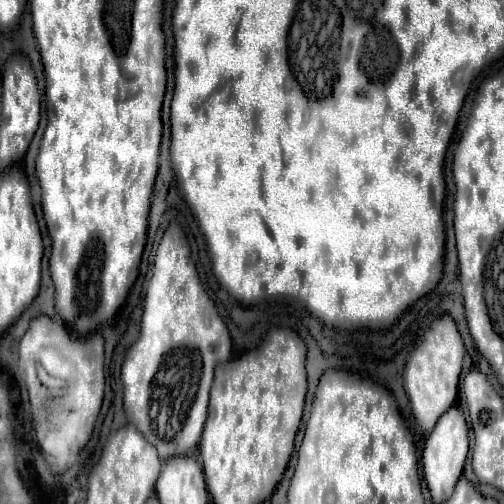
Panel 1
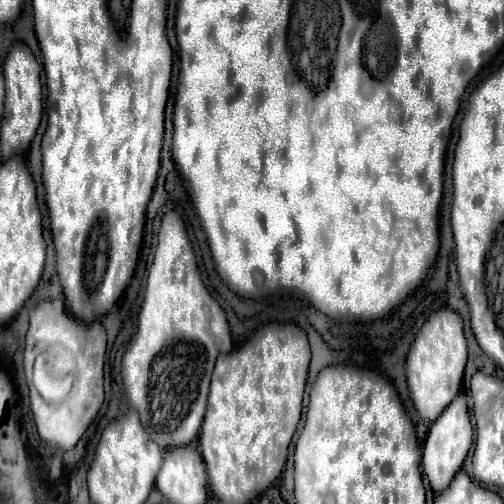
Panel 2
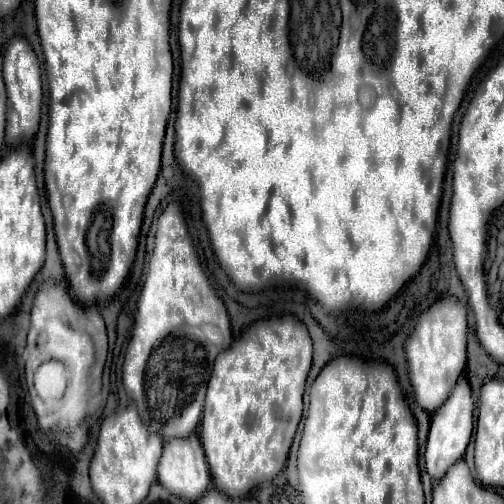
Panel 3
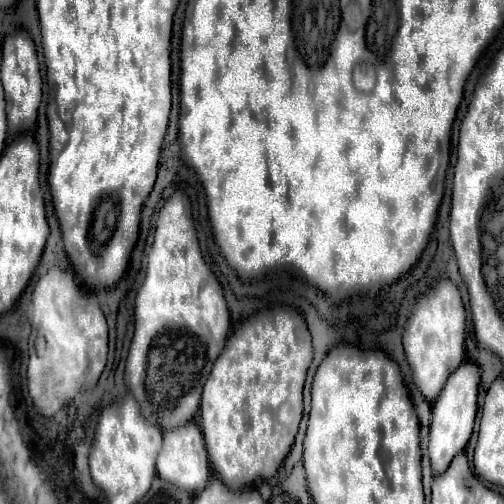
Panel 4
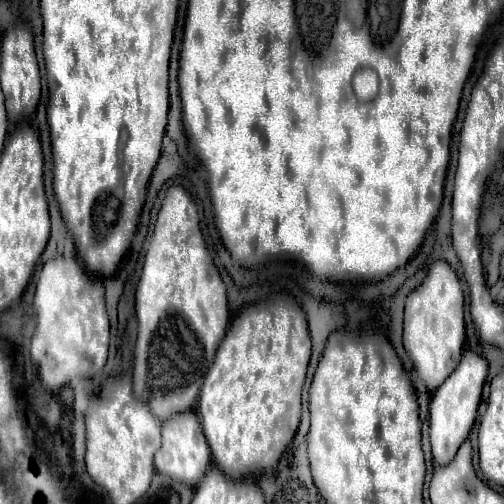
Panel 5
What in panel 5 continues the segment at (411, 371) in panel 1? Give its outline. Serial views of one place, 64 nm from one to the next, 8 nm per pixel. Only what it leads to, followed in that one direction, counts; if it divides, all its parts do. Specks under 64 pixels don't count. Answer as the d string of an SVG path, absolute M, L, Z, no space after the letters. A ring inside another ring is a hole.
M446 260L428 266L422 284L408 294L404 314L404 348L428 390L436 390L458 366L464 346L464 292L456 270Z

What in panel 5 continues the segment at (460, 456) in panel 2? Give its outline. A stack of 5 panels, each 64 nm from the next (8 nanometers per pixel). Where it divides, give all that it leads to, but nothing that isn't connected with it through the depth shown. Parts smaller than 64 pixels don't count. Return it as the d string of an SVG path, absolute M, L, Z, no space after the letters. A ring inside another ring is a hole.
M466 348L464 356L460 358L460 364L456 366L456 372L452 372L452 376L448 376L448 380L444 380L444 384L440 384L440 388L436 388L436 392L432 392L430 442L432 442L432 454L434 454L436 464L450 462L454 458L458 446L468 436L468 432L474 424L474 418L476 418L476 410L480 404L486 376L488 376L488 360L482 354Z

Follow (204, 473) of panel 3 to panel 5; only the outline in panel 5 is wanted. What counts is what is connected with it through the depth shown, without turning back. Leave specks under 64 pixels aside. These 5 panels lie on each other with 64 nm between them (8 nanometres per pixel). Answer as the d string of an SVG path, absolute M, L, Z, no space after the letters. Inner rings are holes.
M180 412L180 416L172 416L172 420L164 420L162 428L162 446L154 456L154 466L160 474L170 476L172 480L186 482L190 486L196 486L210 466L210 452L208 442L204 440L204 430L200 424L198 414L192 412Z

